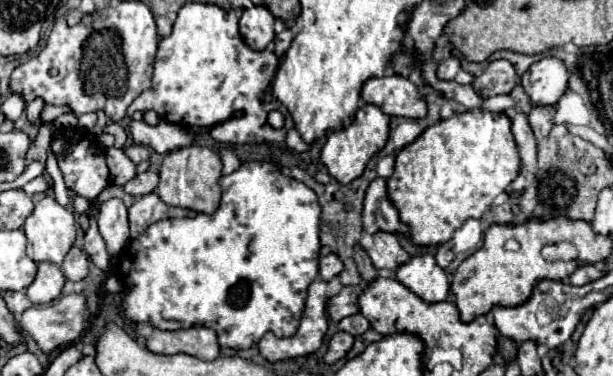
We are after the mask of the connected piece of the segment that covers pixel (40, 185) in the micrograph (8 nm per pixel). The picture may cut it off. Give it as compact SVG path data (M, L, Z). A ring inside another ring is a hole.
M35 177L35 179L31 179L29 183L23 185L23 191L25 191L27 195L39 193L39 191L47 191L47 181L45 181L43 177Z

